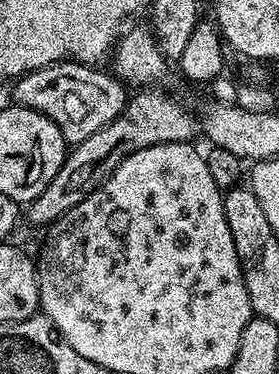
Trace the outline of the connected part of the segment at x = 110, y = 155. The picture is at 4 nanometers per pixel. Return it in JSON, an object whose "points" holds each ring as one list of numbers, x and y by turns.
{"points":[[142,87,138,93,127,100,124,111,108,123,108,127,100,127,96,135,88,135,84,143,73,146,66,154,66,161,56,171,52,183,40,191,35,201,29,202,24,209,24,221,30,225,43,225,49,227,60,220,76,203,81,203,96,191,128,155,140,151,144,147,156,147,160,143,193,142,194,132,200,129,200,121,194,117,170,93,158,89,162,87]]}

